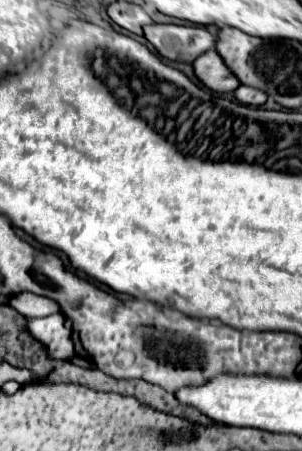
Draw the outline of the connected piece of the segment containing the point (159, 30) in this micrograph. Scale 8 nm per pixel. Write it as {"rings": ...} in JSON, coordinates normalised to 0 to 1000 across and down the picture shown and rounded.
{"rings":[[[493,53],[474,62],[474,75],[513,102],[526,124],[606,142],[632,142],[659,120],[712,98],[705,75],[646,58]]]}

